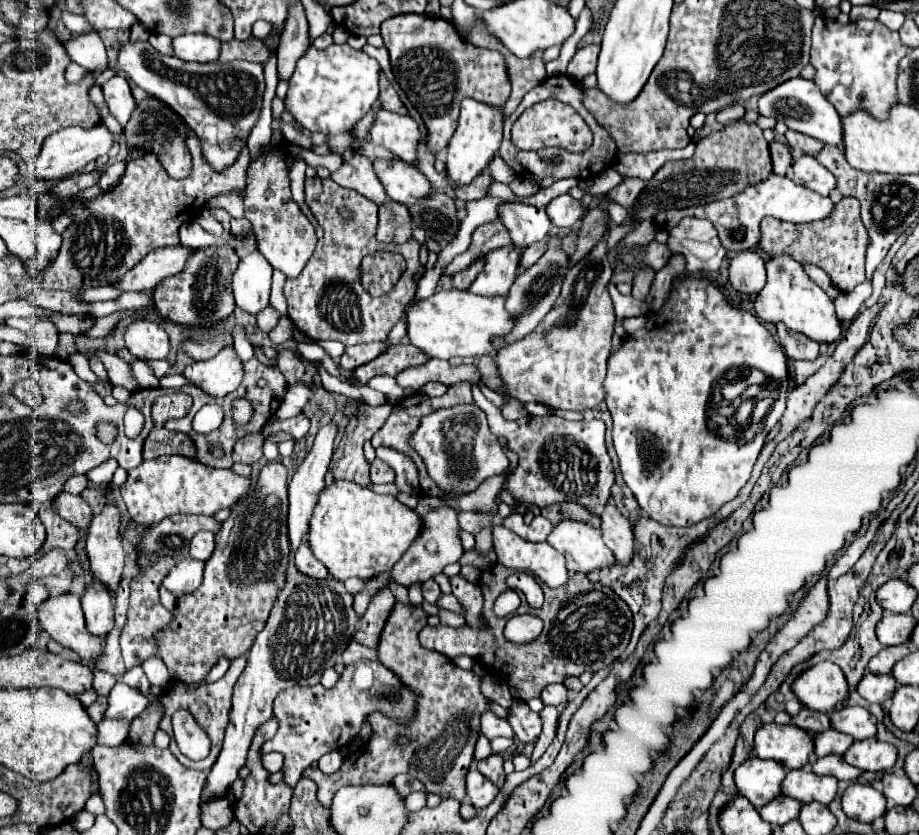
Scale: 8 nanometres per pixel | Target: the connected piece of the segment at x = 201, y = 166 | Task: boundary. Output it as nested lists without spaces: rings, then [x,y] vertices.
[[[190,133],[190,137],[186,139],[188,151],[192,155],[192,173],[186,179],[172,179],[166,169],[162,169],[162,163],[158,161],[158,157],[146,153],[134,161],[128,161],[126,173],[122,177],[122,181],[112,189],[112,191],[104,191],[98,195],[98,199],[94,201],[84,201],[82,205],[74,199],[68,201],[66,211],[74,213],[74,223],[66,229],[66,233],[62,235],[62,247],[58,251],[58,257],[54,263],[50,263],[38,277],[38,285],[42,289],[58,289],[58,291],[68,291],[74,297],[78,297],[78,289],[82,287],[96,287],[96,285],[112,285],[114,281],[120,281],[124,277],[126,271],[130,271],[134,265],[138,265],[150,251],[154,251],[156,247],[164,247],[164,245],[178,245],[178,229],[182,223],[192,221],[196,213],[200,213],[206,205],[206,201],[210,201],[212,197],[230,193],[230,191],[238,191],[240,197],[244,197],[246,193],[246,169],[250,163],[248,157],[248,147],[244,147],[240,159],[236,161],[236,165],[224,173],[216,173],[204,159],[202,159],[202,151],[200,151],[200,141],[196,135]]]

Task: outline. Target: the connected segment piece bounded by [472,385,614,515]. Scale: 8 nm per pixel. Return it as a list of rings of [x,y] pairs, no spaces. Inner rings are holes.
[[[478,385],[472,387],[472,395],[476,405],[488,415],[490,431],[494,435],[504,435],[508,447],[518,455],[518,467],[504,483],[504,491],[518,503],[532,503],[540,509],[558,501],[576,501],[598,515],[604,511],[610,499],[610,487],[614,485],[614,469],[606,451],[606,425],[602,421],[566,421],[556,415],[526,415],[516,421],[506,421],[500,409],[482,395]]]

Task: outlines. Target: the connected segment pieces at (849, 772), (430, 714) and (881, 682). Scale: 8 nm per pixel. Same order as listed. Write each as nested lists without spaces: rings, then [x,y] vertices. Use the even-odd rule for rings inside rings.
[[[828,755],[828,757],[816,759],[810,767],[818,775],[834,775],[840,781],[852,781],[852,783],[862,775],[860,769],[848,765],[844,761],[844,757],[838,757],[838,755]]]
[[[396,603],[378,645],[378,661],[392,669],[402,683],[416,689],[420,695],[414,721],[408,727],[400,727],[382,713],[374,713],[368,717],[368,723],[372,725],[370,741],[356,753],[348,755],[340,771],[324,775],[318,767],[304,769],[302,777],[316,783],[318,801],[324,807],[330,807],[334,793],[342,786],[390,783],[398,773],[432,775],[432,791],[444,797],[456,797],[458,801],[464,799],[464,777],[474,759],[474,745],[480,737],[480,717],[490,709],[490,701],[480,691],[482,675],[464,671],[446,655],[428,651],[418,643],[418,633],[424,629],[426,619],[428,615],[422,607]],[[400,735],[410,737],[410,743],[404,747],[396,745],[394,739]]]
[[[870,671],[858,683],[858,693],[870,703],[884,703],[892,699],[894,689],[896,689],[896,679],[892,675],[874,675]]]

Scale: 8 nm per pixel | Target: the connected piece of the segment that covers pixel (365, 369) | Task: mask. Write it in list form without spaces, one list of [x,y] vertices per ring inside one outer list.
[[[392,345],[386,349],[386,353],[382,353],[382,357],[376,357],[374,361],[358,367],[354,371],[354,377],[356,377],[358,385],[366,385],[376,375],[396,377],[400,371],[404,371],[408,367],[424,365],[428,359],[430,357],[426,357],[426,353],[422,353],[422,349],[418,349],[414,345]]]

